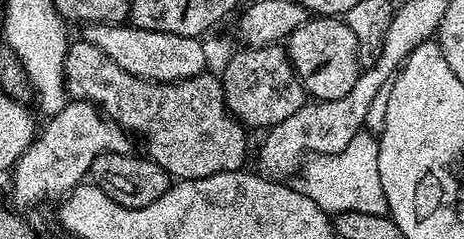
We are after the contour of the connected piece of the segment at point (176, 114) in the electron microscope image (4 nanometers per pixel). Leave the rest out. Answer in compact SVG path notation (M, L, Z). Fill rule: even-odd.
M85 40L71 41L70 51L66 53L64 60L67 95L71 99L90 102L109 121L121 126L131 135L139 134L146 141L145 153L156 164L160 164L160 168L164 168L174 180L216 176L220 172L240 170L247 165L247 127L227 110L221 77L217 73L210 73L203 72L179 82L149 82L132 76L132 72L124 72L120 64L108 60L108 56L100 52L100 48L88 44Z

